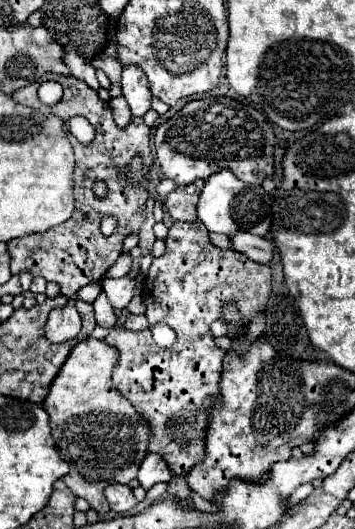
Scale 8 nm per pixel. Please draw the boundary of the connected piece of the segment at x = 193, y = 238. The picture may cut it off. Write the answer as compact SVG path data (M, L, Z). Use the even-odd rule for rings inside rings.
M174 222L166 238L166 244L162 240L156 240L152 254L162 254L162 256L154 258L142 290L142 300L146 304L146 318L150 326L154 326L156 322L168 322L168 326L178 334L174 346L168 350L158 348L150 328L142 332L112 328L104 340L118 350L118 362L112 372L114 388L122 392L126 400L130 400L130 404L138 410L138 414L142 414L142 418L146 418L150 426L148 452L160 454L168 462L174 476L186 476L194 468L194 462L200 462L204 458L208 416L214 402L220 398L222 360L226 352L216 346L210 324L222 318L222 306L236 306L244 322L248 324L256 316L260 316L266 310L270 298L270 266L258 264L240 252L216 248L208 240L208 232L202 226L202 222Z

